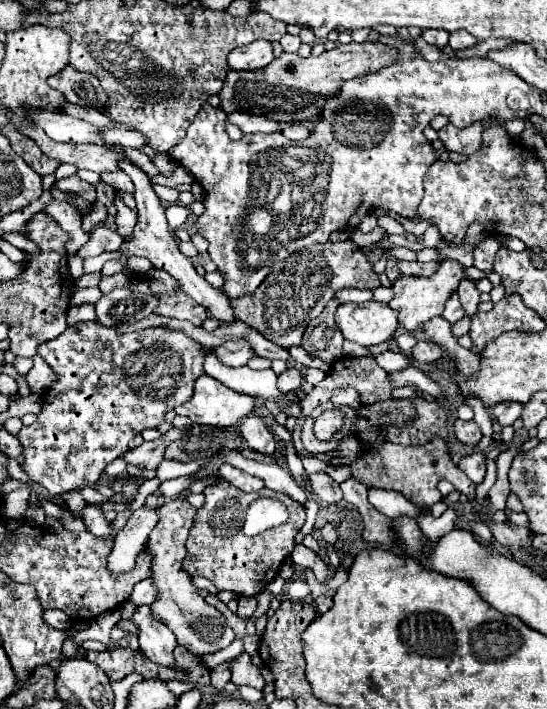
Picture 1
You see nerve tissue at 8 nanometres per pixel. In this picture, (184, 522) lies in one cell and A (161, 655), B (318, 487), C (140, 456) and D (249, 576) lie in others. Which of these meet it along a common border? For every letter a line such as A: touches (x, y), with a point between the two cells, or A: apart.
A: touches (171, 631)
B: apart
C: apart
D: touches (185, 546)

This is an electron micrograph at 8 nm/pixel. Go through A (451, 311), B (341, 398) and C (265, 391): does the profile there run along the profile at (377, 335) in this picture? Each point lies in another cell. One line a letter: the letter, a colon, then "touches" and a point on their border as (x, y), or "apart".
A: apart
B: apart
C: apart

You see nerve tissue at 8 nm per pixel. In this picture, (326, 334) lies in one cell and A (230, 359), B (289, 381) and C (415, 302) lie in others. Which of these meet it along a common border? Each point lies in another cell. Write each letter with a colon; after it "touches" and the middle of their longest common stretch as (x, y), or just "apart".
A: apart
B: apart
C: apart

